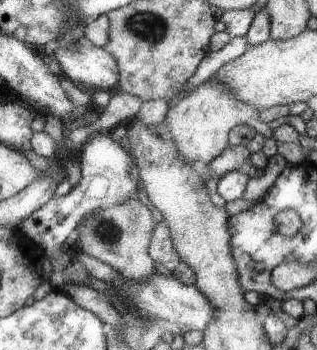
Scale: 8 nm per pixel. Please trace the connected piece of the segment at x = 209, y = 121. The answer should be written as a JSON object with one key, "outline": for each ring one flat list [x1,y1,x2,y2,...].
{"outline":[[215,80,197,86,176,106,170,108,166,121,169,122,173,142,183,154,183,158,201,168,211,164,228,149,229,132,236,129,237,125,251,126,265,138,273,138,275,132,273,126,261,120,260,110,243,100,237,100,237,96,225,84]]}

